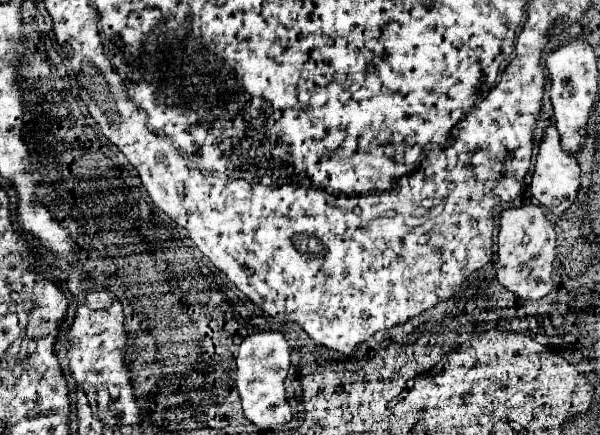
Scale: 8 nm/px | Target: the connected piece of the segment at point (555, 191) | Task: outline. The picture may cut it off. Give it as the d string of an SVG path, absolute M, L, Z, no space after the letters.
M549 126L545 132L545 138L539 146L537 160L535 160L535 170L533 170L533 178L531 178L531 196L541 206L545 206L553 216L561 216L575 202L579 186L581 186L581 172L579 172L577 160L575 160L575 156L569 156L567 152L561 150L557 130L553 126Z

